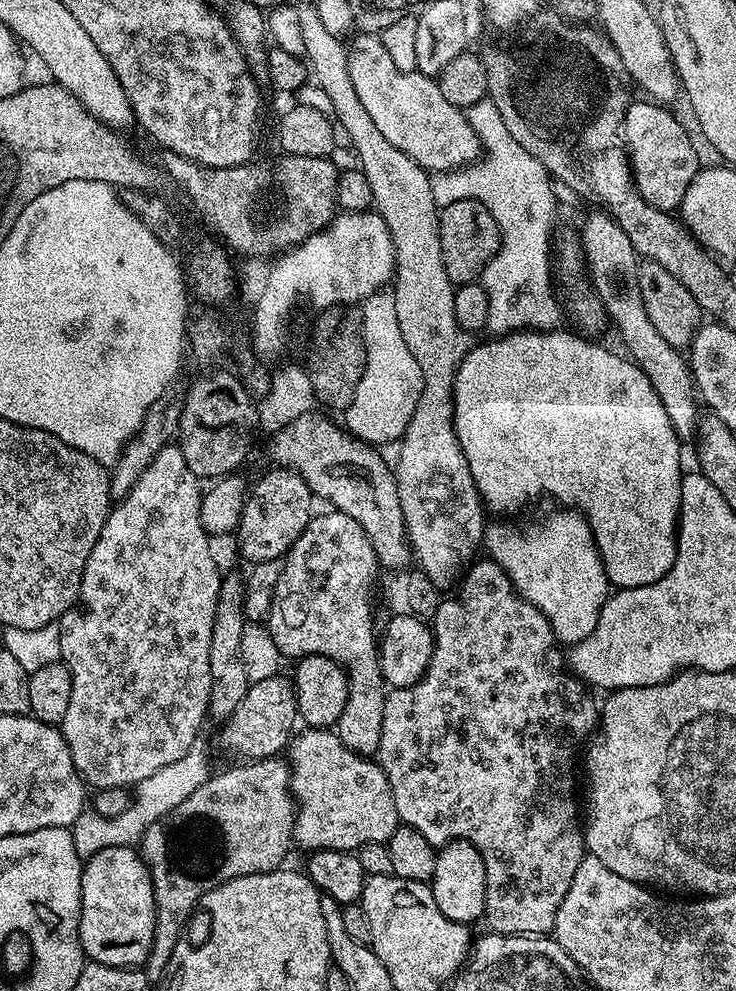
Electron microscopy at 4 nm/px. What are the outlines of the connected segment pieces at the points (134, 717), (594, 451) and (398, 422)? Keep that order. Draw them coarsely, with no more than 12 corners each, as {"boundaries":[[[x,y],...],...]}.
{"boundaries":[[[168,443],[64,611],[58,727],[93,789],[182,758],[222,571]],[[509,332],[457,367],[489,513],[578,509],[609,585],[674,566],[682,442],[627,355]],[[391,291],[363,300],[366,366],[342,424],[395,445],[422,394]]]}

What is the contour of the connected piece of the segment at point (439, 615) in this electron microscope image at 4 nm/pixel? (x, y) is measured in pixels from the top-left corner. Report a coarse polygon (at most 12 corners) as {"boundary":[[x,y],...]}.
{"boundary":[[491,558],[441,599],[378,763],[544,936],[586,849],[598,700]]}

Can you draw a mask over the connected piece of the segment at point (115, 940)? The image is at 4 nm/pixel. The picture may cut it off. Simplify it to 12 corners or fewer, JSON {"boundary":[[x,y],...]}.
{"boundary":[[135,847],[85,859],[80,949],[93,964],[143,965],[154,886]]}

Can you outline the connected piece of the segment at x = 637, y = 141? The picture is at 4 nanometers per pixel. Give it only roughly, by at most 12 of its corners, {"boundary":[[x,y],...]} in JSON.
{"boundary":[[628,105],[624,143],[636,191],[675,213],[696,148],[667,107]]}

